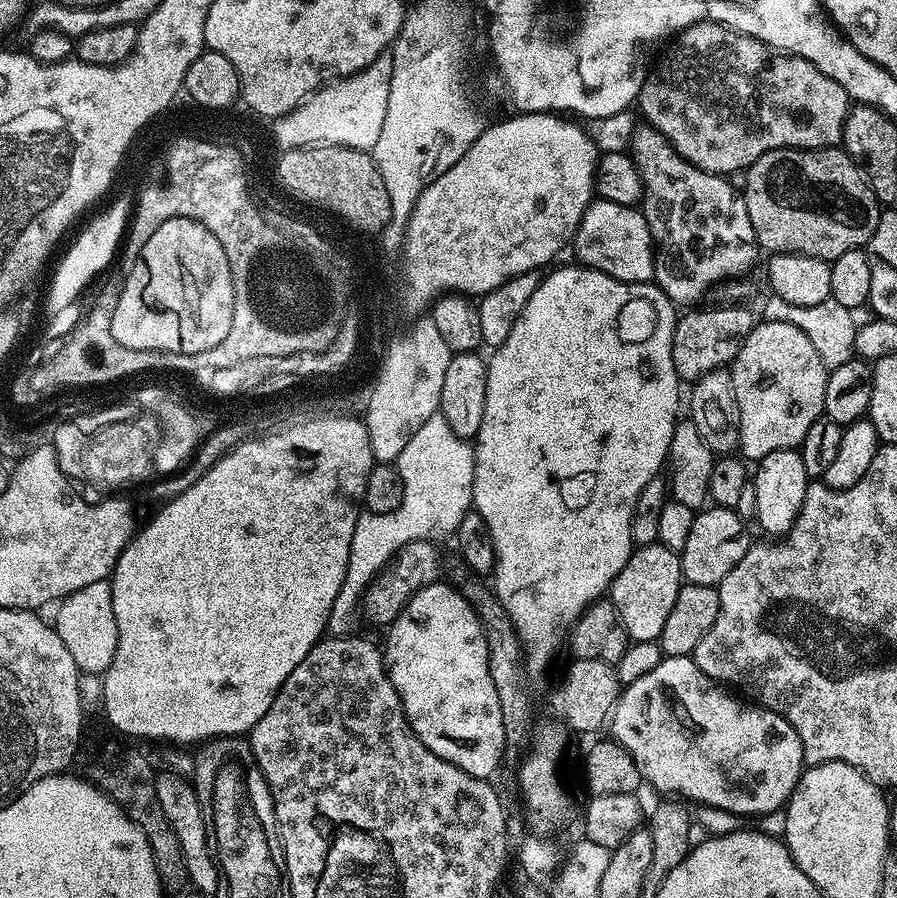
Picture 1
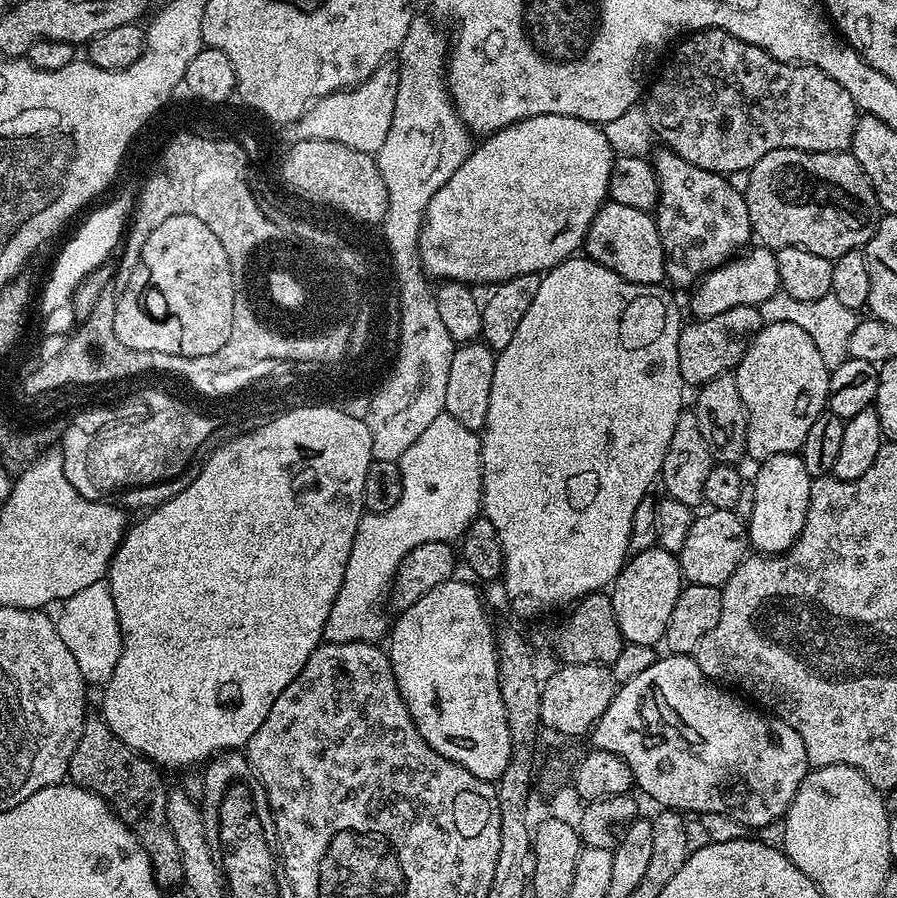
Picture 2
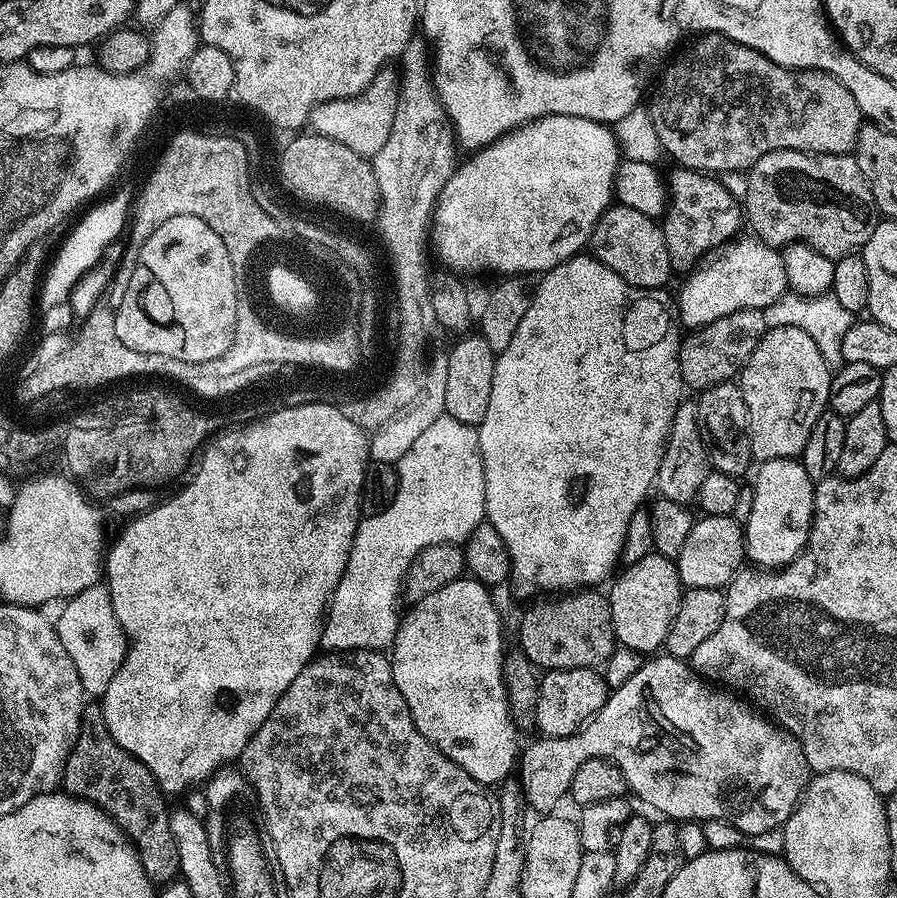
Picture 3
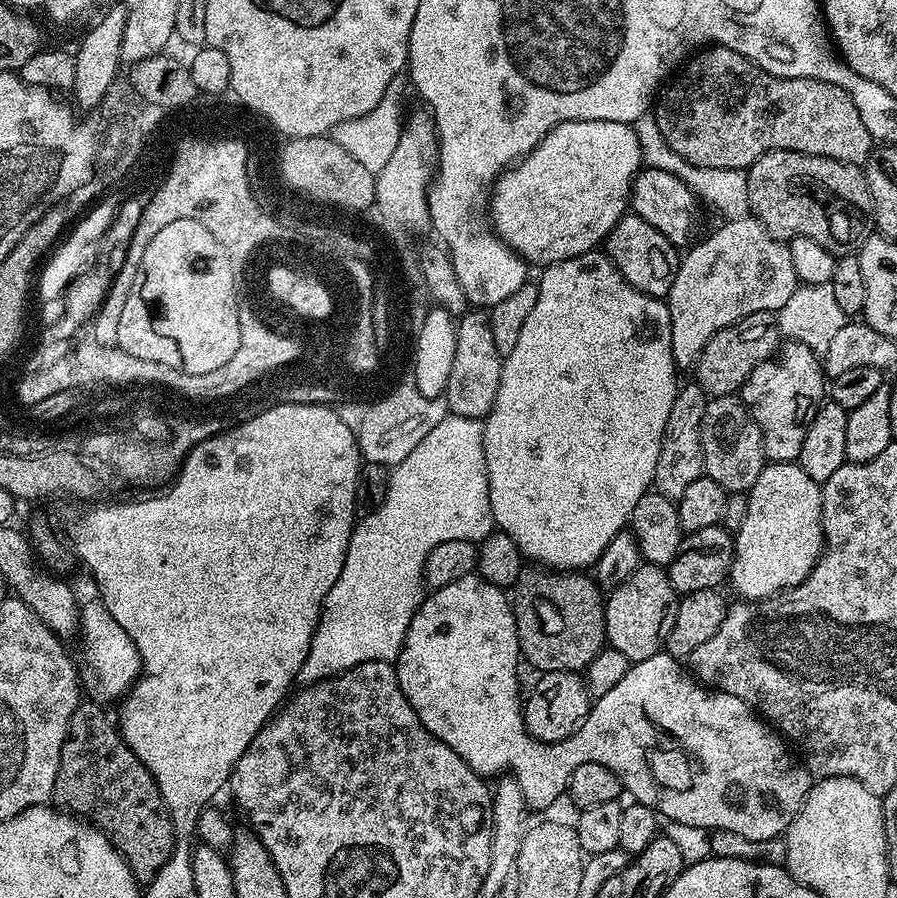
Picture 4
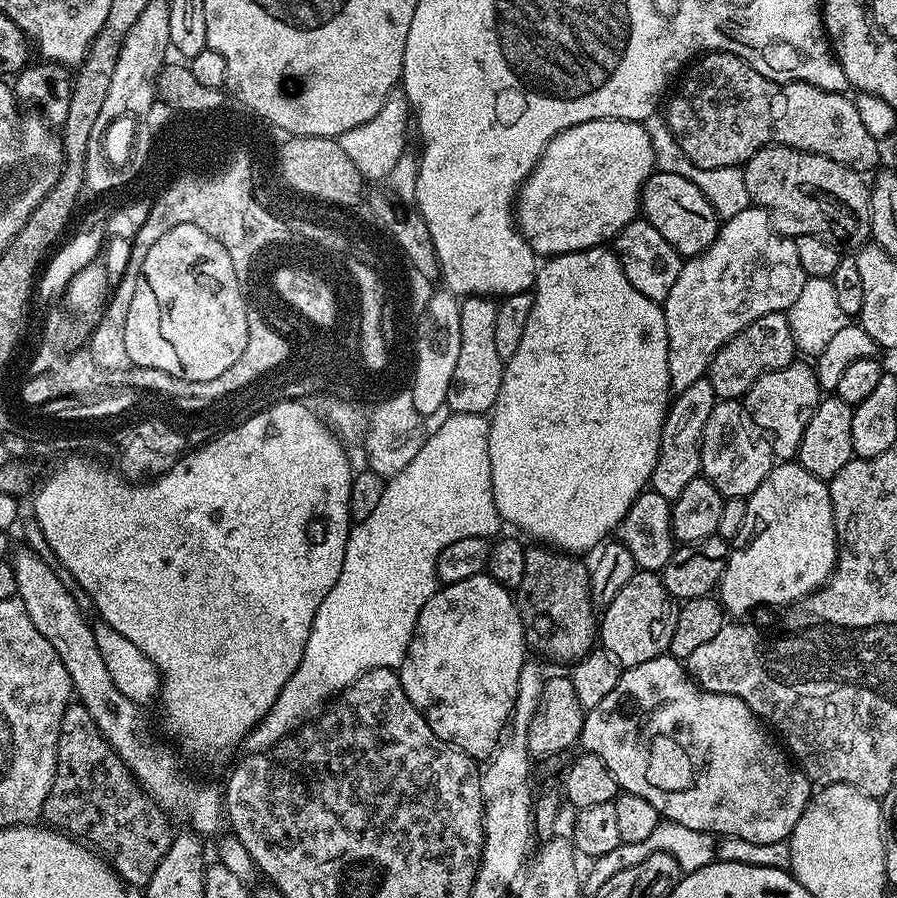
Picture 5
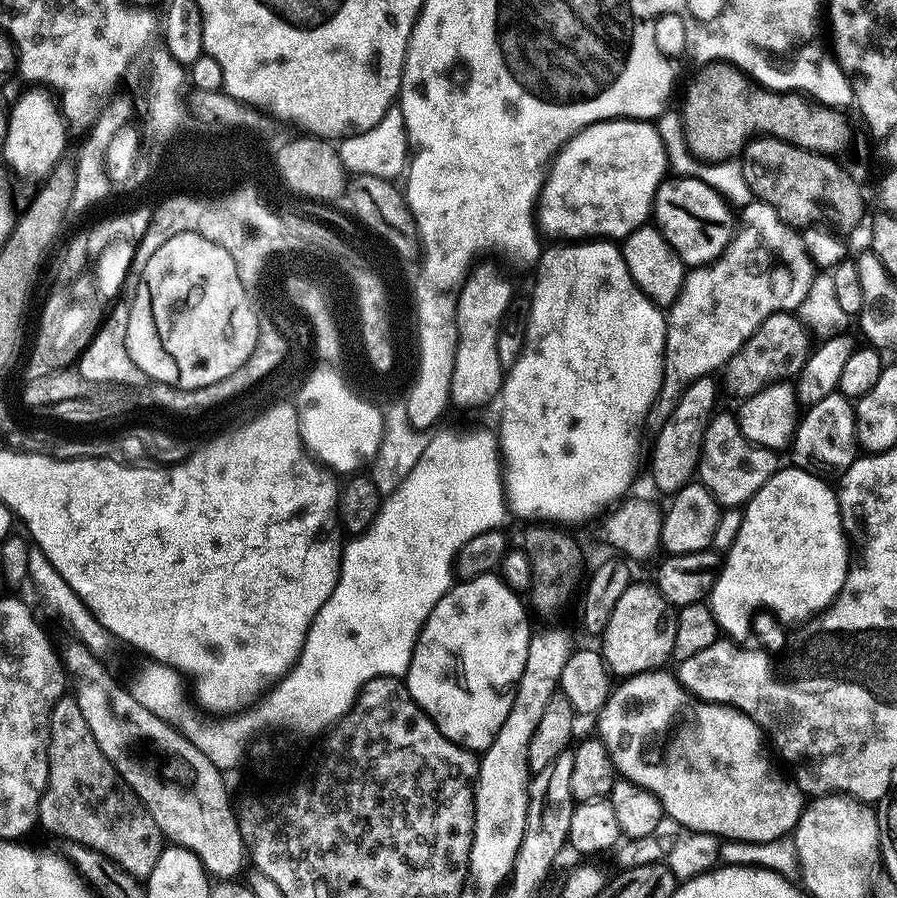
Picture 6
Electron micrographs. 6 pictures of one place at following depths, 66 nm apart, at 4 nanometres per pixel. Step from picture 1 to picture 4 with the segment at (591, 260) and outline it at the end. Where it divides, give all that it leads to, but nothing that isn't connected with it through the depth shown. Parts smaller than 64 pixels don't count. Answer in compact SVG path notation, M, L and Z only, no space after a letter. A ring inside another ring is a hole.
M625 214L622 219L610 230L607 240L602 245L612 265L640 292L645 292L647 296L657 298L667 297L671 286L674 284L674 278L678 265L677 245L670 243L664 235L650 222L638 218L635 214Z

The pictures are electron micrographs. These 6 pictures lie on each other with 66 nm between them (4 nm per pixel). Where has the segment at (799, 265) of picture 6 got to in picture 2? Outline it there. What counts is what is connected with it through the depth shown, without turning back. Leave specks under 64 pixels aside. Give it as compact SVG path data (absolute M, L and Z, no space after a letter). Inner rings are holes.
M756 246L753 252L745 251L745 256L737 255L735 258L723 263L720 267L711 270L695 287L692 296L692 316L703 318L728 312L734 306L754 304L759 306L766 302L776 292L781 291L778 278L778 262L773 249Z

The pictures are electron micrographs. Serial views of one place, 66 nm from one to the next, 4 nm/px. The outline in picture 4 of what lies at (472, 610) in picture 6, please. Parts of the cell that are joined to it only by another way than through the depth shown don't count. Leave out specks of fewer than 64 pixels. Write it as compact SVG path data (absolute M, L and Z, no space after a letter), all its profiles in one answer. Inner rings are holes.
M478 574L458 578L458 582L450 582L450 586L442 586L425 595L406 630L400 655L394 661L402 694L406 694L422 726L426 726L434 738L446 742L454 754L467 762L470 770L485 778L496 778L507 773L504 771L509 768L512 771L509 773L518 777L525 794L553 792L563 797L572 774L565 770L561 776L552 776L553 745L537 742L524 726L522 692L520 696L520 684L516 681L520 664L516 616L512 613L509 597L505 589L495 588Z

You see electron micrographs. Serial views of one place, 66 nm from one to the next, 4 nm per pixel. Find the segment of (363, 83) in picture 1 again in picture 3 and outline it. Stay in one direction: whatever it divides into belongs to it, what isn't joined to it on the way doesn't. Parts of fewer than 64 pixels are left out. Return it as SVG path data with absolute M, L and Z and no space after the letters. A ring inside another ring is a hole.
M395 67L384 68L376 75L371 86L359 97L346 100L331 100L321 104L315 110L319 135L326 138L334 138L334 142L342 142L342 146L350 146L354 154L371 158L378 154L386 140L390 138L390 130L394 126L394 118L400 101L400 81L402 79Z

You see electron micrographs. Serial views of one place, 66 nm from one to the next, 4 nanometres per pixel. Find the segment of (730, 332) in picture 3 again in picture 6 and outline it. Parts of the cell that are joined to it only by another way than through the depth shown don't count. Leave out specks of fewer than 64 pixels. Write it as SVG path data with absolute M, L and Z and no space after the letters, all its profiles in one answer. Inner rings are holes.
M779 312L770 314L754 334L738 351L736 351L722 369L724 386L722 388L730 395L736 396L737 401L747 400L748 397L758 394L768 384L788 382L799 377L802 366L808 360L810 351L810 333L796 314Z

